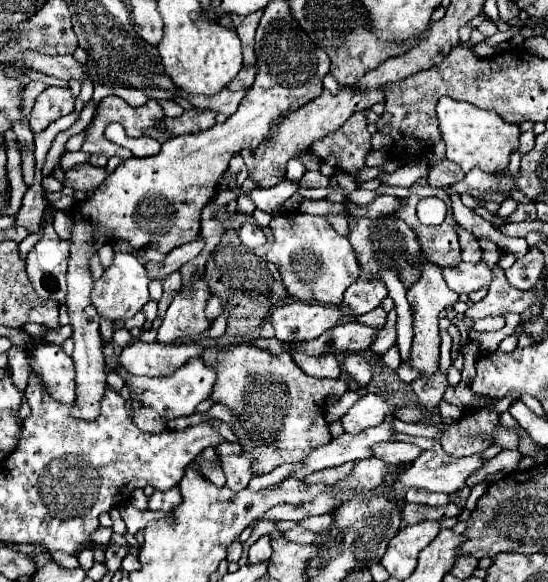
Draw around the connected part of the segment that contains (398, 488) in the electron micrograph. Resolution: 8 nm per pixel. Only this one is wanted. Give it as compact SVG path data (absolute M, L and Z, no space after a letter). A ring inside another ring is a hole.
M435 437L435 447L431 451L423 451L423 455L419 459L413 461L413 465L405 467L399 477L397 477L397 483L391 485L389 489L389 497L395 499L395 501L401 501L405 499L405 493L409 489L425 489L425 491L443 491L443 493L453 493L461 487L465 487L465 479L475 473L481 465L483 465L483 457L477 453L477 455L469 455L469 457L461 457L461 459L455 459L451 455L447 455L441 445L439 445L439 437Z

